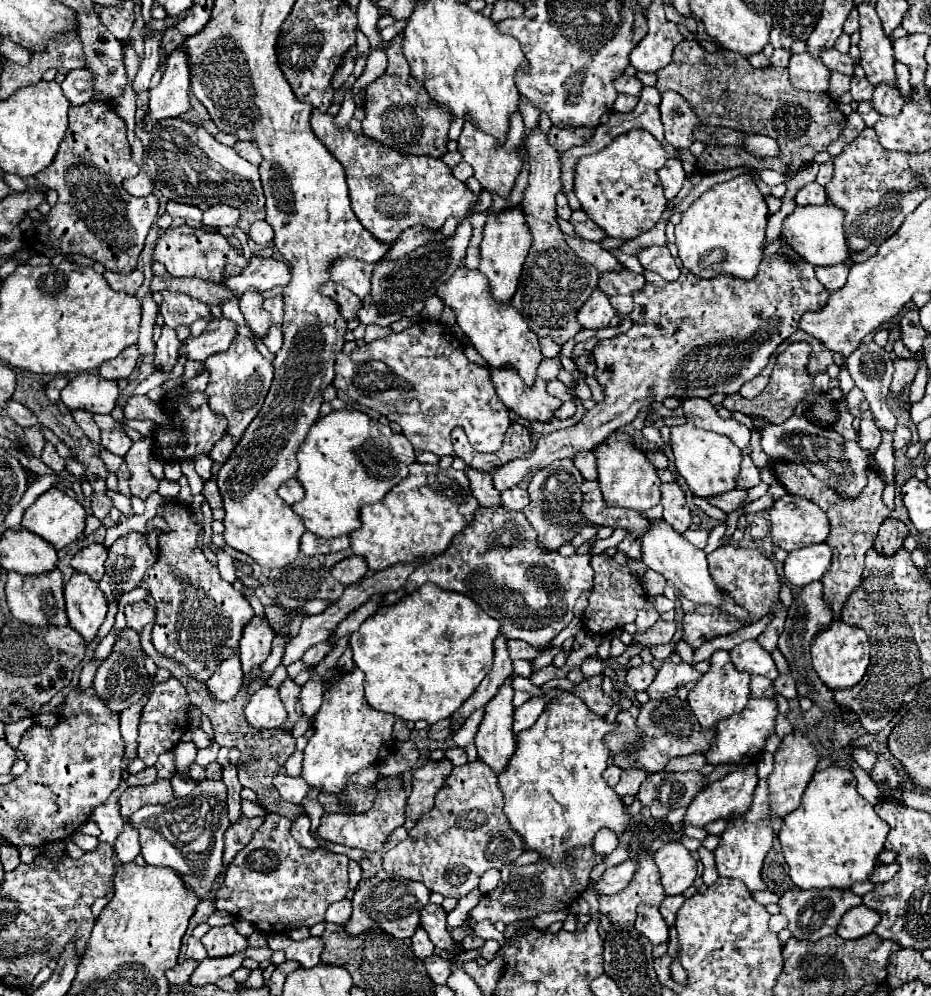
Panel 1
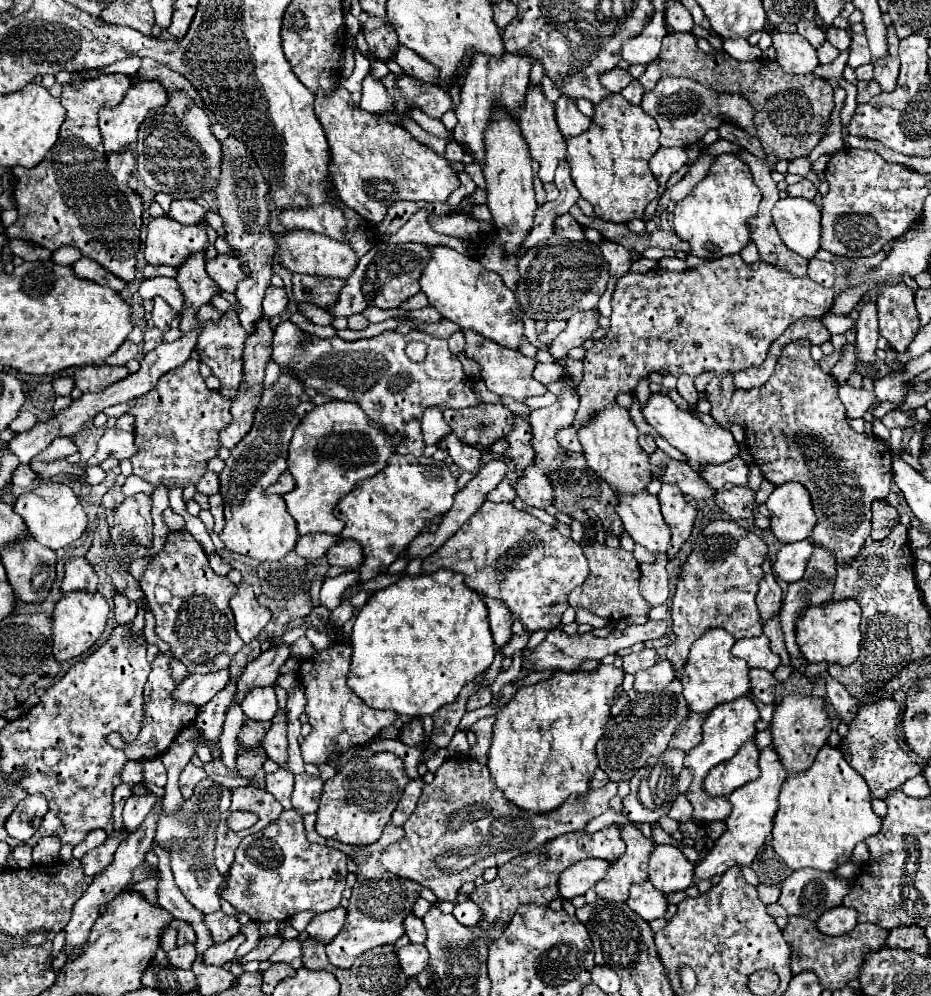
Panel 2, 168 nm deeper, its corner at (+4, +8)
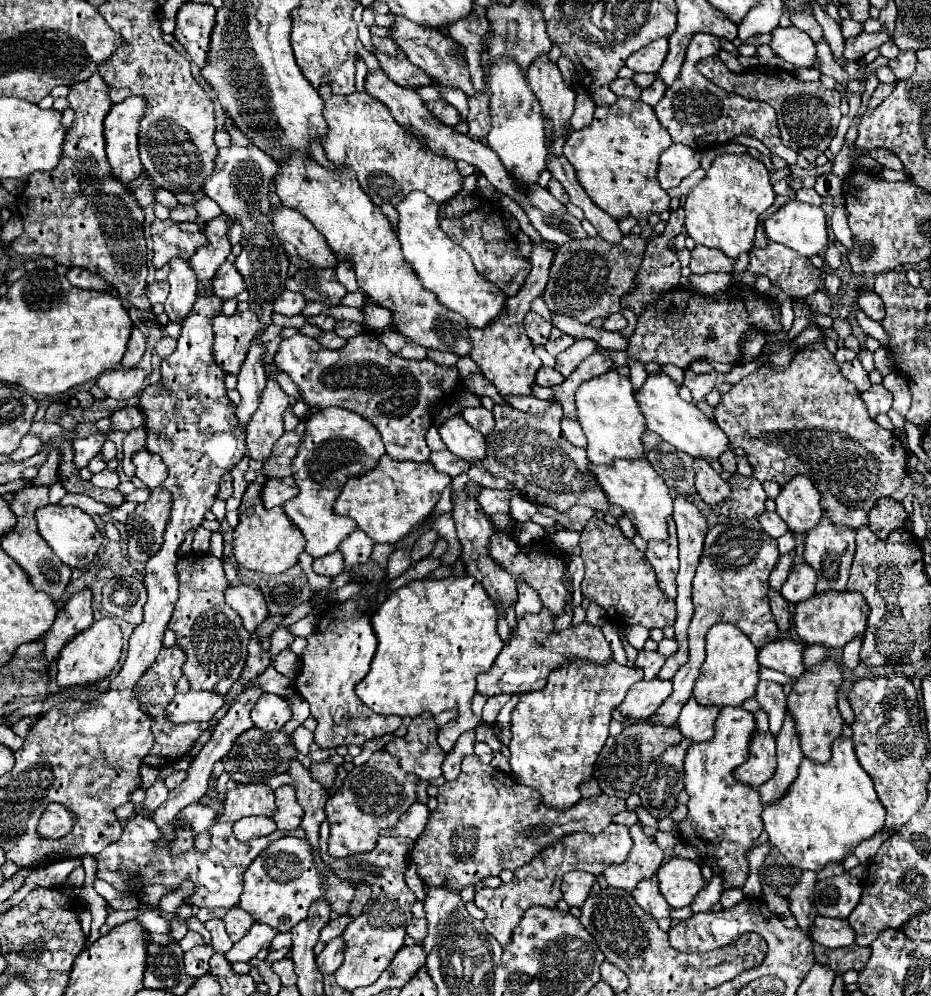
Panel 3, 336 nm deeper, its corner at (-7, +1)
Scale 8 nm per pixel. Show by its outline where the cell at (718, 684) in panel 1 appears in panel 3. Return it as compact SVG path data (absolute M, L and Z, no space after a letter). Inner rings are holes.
M716 623L706 633L706 661L700 669L700 677L694 687L694 697L702 705L716 707L740 707L746 699L754 695L758 683L758 649L752 641L732 623Z

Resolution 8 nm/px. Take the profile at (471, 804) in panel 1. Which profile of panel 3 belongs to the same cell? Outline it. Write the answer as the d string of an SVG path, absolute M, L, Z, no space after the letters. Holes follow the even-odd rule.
M466 755L462 759L462 773L458 775L458 779L438 787L436 799L438 799L438 807L430 813L426 831L416 841L412 857L414 857L414 863L418 865L418 875L424 883L430 883L430 887L432 885L450 887L454 891L460 891L466 885L478 885L484 877L500 875L502 869L514 871L530 863L542 851L542 847L546 847L546 843L552 843L562 835L570 835L576 831L598 835L604 827L612 823L612 815L626 809L622 799L614 799L604 793L588 799L580 799L578 803L574 803L574 807L568 807L568 809L546 807L538 791L516 783L514 779L510 779L508 773L494 769L492 765L480 763L478 755Z

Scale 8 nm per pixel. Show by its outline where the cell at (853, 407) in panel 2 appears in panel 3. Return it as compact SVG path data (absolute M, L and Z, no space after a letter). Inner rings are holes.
M854 359L850 363L842 363L842 375L846 379L850 379L856 385L858 391L864 391L866 387L872 385L870 379L868 379L868 373L864 371L864 367L862 367L862 363L858 359Z

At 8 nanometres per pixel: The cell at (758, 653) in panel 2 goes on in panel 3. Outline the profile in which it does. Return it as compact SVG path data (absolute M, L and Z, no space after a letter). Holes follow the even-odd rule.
M776 639L760 649L758 663L762 667L776 669L792 679L798 679L804 673L804 661L802 653L806 649L806 643L794 641L794 639Z

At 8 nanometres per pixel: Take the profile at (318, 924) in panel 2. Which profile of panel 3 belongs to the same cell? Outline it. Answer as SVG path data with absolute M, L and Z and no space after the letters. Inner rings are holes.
M336 937L332 939L326 949L316 957L316 965L318 965L318 971L322 975L328 975L328 973L334 973L340 965L342 965L342 959L344 959L344 943L342 943L342 937Z

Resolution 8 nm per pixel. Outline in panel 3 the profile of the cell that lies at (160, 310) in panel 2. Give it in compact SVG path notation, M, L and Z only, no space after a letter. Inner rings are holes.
M174 257L170 261L168 283L170 283L170 293L166 299L166 313L172 323L182 323L190 313L190 307L194 305L196 287L198 287L196 273L192 271L188 259Z

